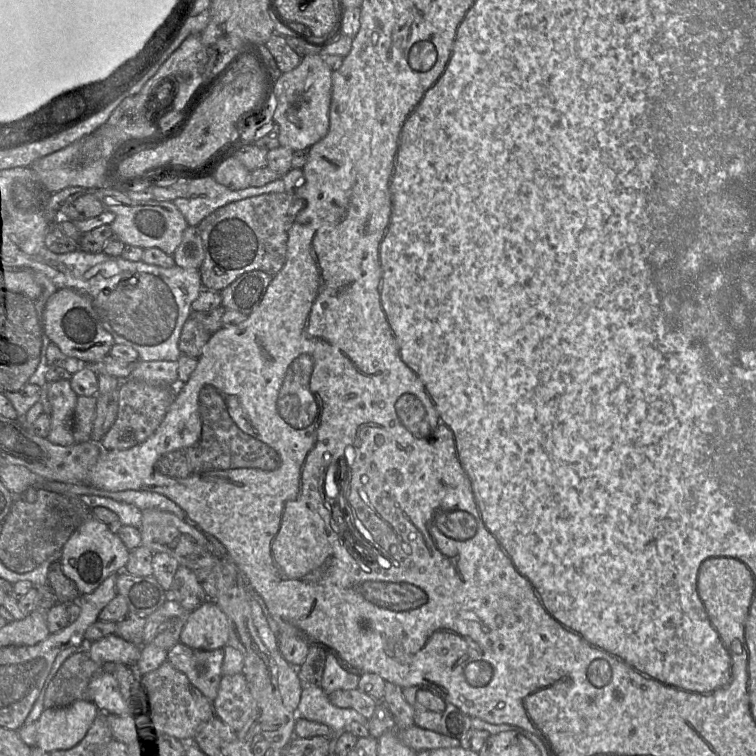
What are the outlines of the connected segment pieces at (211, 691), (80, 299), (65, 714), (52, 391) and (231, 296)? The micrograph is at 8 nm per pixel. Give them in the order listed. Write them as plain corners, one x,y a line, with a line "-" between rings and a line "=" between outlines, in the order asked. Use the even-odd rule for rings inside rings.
178,642
168,650
168,661
180,672
184,673
189,681
211,702
218,694
220,681
223,677
222,663
224,649
198,650
=
69,288
58,289
47,301
42,316
45,336
57,345
67,357
78,358
85,363
95,363
109,354
113,337
100,321
91,299
=
92,701
44,709
35,722
36,746
46,753
75,747
87,734
100,711
=
69,380
48,383
48,397
52,404
48,440
60,446
75,444
72,423
78,395
71,389
=
261,270
243,273
220,292
221,306
226,310
251,314
260,304
272,279
272,275

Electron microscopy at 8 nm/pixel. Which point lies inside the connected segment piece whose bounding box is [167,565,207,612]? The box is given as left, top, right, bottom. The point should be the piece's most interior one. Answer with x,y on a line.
186,590

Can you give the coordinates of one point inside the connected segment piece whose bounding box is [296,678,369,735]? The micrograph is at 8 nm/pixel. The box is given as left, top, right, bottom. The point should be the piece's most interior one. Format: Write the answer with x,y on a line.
314,705

